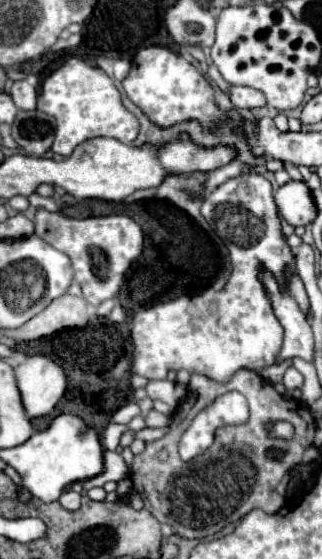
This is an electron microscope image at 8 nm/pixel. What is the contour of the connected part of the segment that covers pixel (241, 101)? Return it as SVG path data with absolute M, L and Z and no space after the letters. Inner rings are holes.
M232 87L230 99L232 99L234 107L238 107L238 109L254 109L254 107L266 105L266 95L252 87Z

